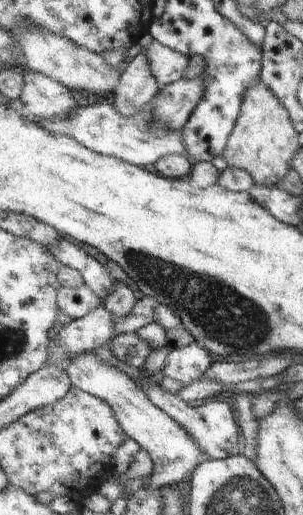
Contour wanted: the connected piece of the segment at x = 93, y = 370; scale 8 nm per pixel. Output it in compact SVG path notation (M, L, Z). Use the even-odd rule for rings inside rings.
M85 351L73 360L68 373L74 386L107 401L108 405L113 407L115 418L128 437L135 439L147 451L153 461L154 472L144 485L146 489L158 490L170 484L177 485L192 479L192 474L203 462L205 451L191 433L168 413L164 413L164 410L161 410L128 374L98 358L96 351Z

